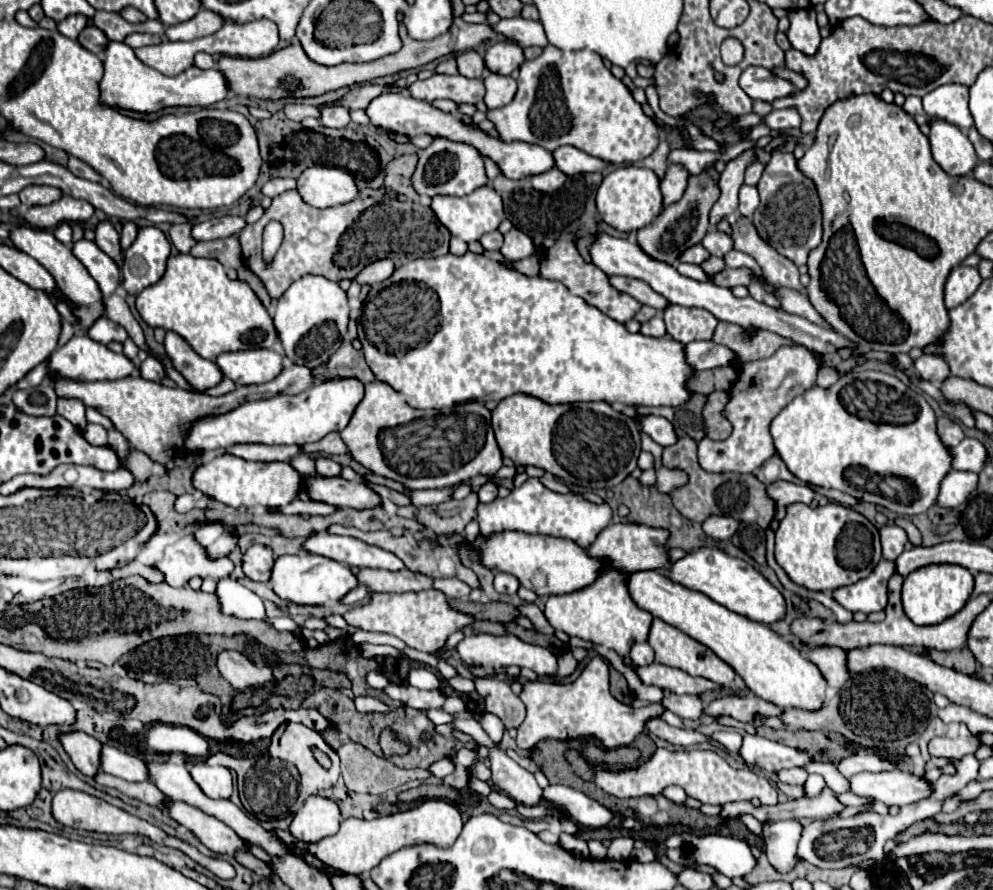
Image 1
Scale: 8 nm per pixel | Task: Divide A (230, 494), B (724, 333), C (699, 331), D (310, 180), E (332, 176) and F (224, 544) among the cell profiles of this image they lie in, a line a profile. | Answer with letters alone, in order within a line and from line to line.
A
B
C
D E
F

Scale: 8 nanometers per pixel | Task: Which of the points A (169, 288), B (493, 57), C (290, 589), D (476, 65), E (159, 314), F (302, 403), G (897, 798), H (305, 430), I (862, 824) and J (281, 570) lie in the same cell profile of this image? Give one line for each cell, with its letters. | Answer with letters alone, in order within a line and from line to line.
A E
B
C J
D
F H
G
I

